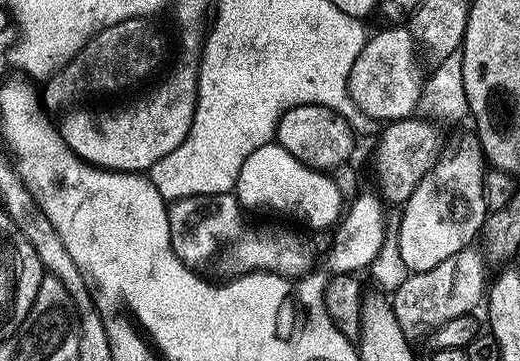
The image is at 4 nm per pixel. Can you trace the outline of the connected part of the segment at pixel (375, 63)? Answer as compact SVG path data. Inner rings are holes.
M389 25L378 35L370 34L365 48L355 57L349 78L349 96L353 104L367 117L375 121L396 121L408 119L417 110L422 84L417 83L417 67L413 64L415 44L408 26Z

